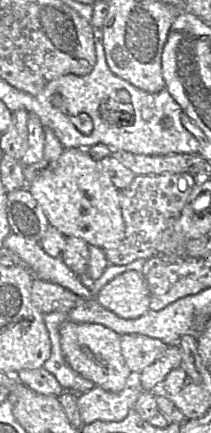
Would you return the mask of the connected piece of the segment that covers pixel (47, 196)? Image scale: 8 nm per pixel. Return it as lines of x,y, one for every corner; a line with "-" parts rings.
84,148
65,150
53,167
46,170
31,183
29,192
44,211
50,226
55,227
66,238
81,238
88,245
96,246
103,250
116,245
124,239
126,226
120,207
120,191
100,171
98,161
93,159

